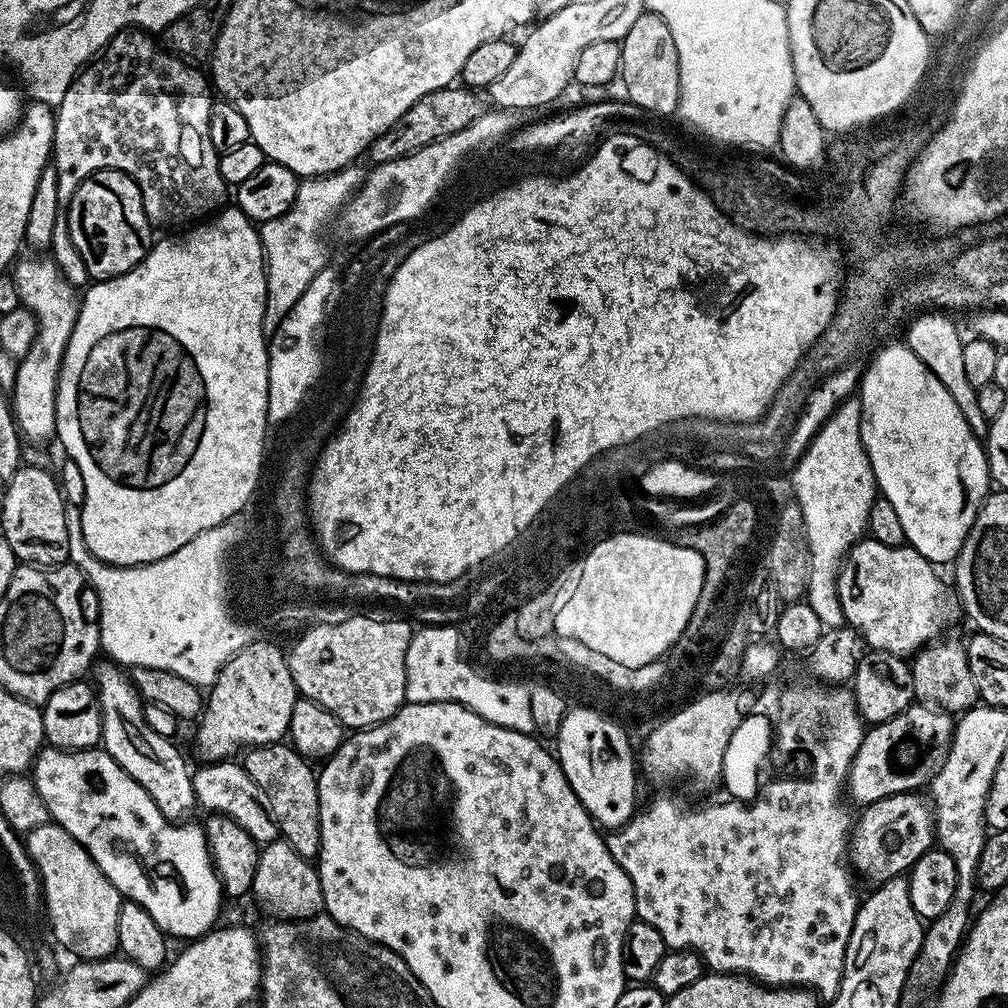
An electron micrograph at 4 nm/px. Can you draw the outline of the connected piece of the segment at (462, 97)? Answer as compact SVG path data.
M449 86L424 95L414 106L410 106L405 114L402 114L390 130L384 132L372 143L368 151L368 158L371 158L371 163L375 165L396 161L442 137L448 137L450 134L457 133L458 130L465 129L486 110L485 103L483 105L477 96L479 96L477 93L463 86Z

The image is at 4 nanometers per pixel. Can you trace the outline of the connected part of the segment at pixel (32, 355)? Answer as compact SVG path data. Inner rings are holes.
M32 254L36 256L28 256L23 260L23 258L17 259L15 261L14 267L11 269L10 275L12 280L15 282L18 290L18 294L20 295L20 303L23 307L29 308L29 310L35 314L36 316L36 337L34 338L34 342L30 346L30 350L24 355L19 357L18 363L16 365L16 381L14 383L14 387L10 390L10 400L12 403L13 411L16 414L16 424L20 428L21 437L25 441L33 440L33 445L40 446L43 445L43 440L52 440L56 434L56 387L58 386L58 378L60 377L60 367L62 366L62 358L64 357L64 351L66 350L66 346L70 342L70 334L74 330L74 322L78 318L78 314L80 313L80 301L81 297L78 295L77 285L71 284L66 277L62 274L62 270L58 268L55 261L49 258L44 254Z

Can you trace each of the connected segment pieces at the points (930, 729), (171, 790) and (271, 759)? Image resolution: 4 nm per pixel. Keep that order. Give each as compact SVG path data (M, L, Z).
M919 702L909 704L906 710L902 710L897 716L886 722L871 725L865 731L862 742L858 746L858 754L854 754L852 759L852 769L848 771L846 781L847 799L853 805L856 803L860 804L859 806L867 806L899 792L915 793L920 790L923 784L925 787L935 776L937 768L940 767L940 761L943 760L950 743L953 727L954 720L949 713Z
M104 662L104 665L98 668L95 669L97 672L94 687L100 698L103 751L111 754L114 762L118 762L118 766L122 766L122 770L126 770L126 774L130 774L130 778L134 778L134 782L138 782L138 786L142 786L146 794L150 794L150 798L158 806L158 810L162 810L165 818L173 822L187 821L191 817L188 815L194 810L197 811L198 805L192 785L192 772L184 761L183 754L172 745L173 741L169 737L154 734L154 730L150 728L144 717L145 701L141 700L139 692L132 685L129 673L112 662Z
M288 742L257 744L243 753L244 769L258 782L270 814L280 827L280 835L302 858L312 860L320 855L320 803L318 802L317 769Z

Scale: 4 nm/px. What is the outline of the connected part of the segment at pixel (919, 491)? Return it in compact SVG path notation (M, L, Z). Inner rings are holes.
M896 343L881 347L871 357L872 365L863 369L858 384L862 446L872 463L879 495L894 506L902 521L902 530L906 530L907 543L934 566L951 565L974 526L980 505L989 495L988 454L981 437L975 436L966 418L962 418L962 410L950 398L946 386L930 374L928 367L909 348Z

